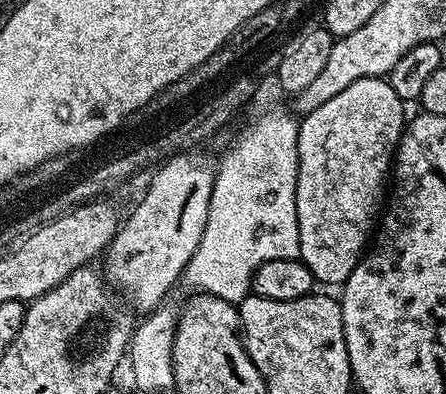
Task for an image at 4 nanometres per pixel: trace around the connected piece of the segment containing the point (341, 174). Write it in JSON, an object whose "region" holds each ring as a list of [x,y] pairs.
{"region":[[[384,78],[360,79],[300,120],[297,128],[299,258],[311,269],[318,284],[344,285],[363,258],[375,227],[373,214],[377,202],[380,199],[382,202],[386,194],[387,176],[407,122],[405,107]]]}

